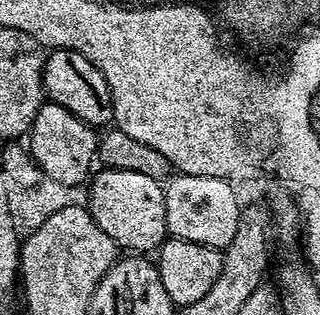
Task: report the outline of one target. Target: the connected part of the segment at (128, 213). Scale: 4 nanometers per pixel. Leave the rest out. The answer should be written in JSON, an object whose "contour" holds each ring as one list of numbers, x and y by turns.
{"contour":[[106,168,100,171,100,174,96,173,89,182,89,187,91,186,89,209,93,220,97,220,97,228,101,228,101,232,105,232,105,236,109,236,109,240,113,240,116,246,124,251,158,251,169,237,165,218,164,183,141,172]]}

